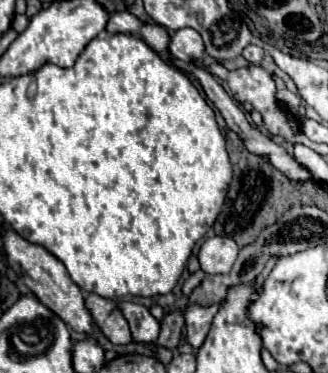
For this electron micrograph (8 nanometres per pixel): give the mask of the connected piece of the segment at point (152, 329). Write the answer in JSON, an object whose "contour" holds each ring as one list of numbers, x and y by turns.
{"contour":[[119,301,119,307,131,327,133,343,153,343,157,339,159,321,149,313,147,307,129,301]]}

